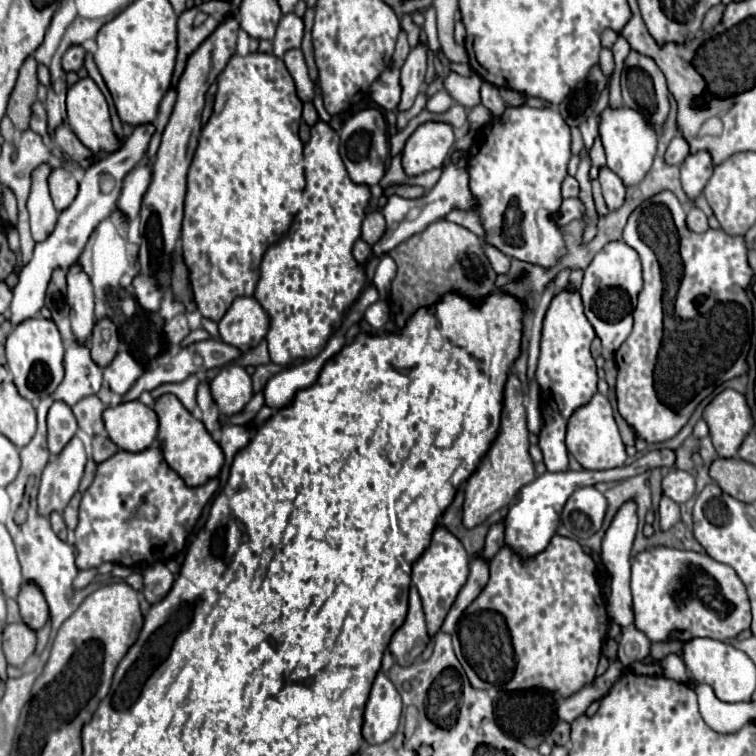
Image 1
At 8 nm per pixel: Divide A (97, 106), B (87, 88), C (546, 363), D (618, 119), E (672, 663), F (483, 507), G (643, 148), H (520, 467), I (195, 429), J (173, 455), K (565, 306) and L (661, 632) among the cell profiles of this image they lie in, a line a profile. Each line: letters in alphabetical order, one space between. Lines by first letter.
A B
C K
D G
E
F H
I J
L

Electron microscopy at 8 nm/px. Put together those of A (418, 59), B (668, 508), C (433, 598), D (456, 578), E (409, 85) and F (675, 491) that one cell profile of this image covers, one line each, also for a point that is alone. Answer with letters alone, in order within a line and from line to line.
A E
B
C D
F

